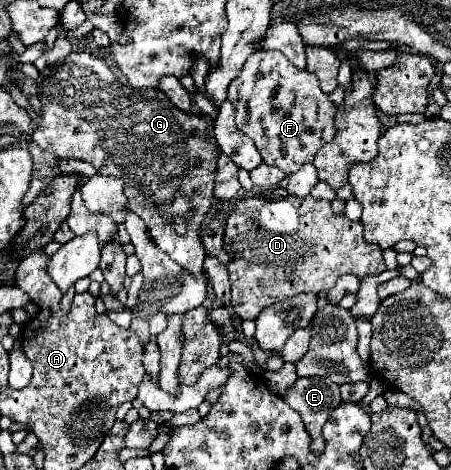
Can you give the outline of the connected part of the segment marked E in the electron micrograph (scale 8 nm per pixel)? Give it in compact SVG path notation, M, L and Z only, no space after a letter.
M299 377L297 383L285 391L283 399L303 417L313 441L321 439L327 417L341 403L339 385L329 377Z

